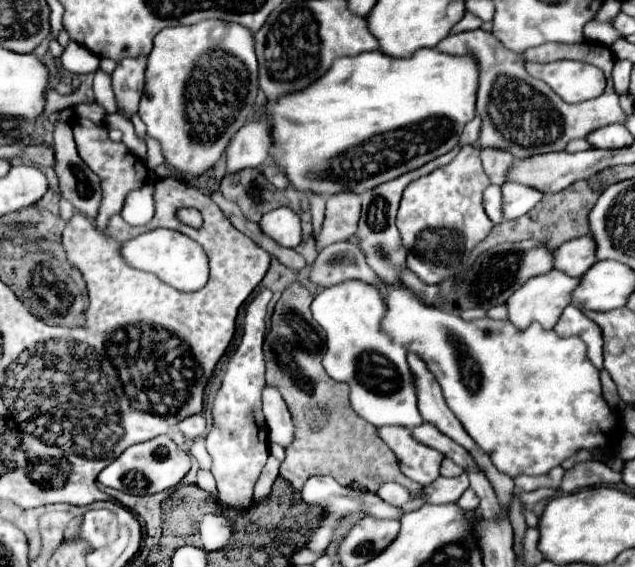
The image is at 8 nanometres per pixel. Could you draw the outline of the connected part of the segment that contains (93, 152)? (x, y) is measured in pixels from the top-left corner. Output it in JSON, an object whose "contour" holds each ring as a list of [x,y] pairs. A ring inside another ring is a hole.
{"contour":[[[76,117],[72,123],[72,131],[78,153],[83,161],[88,161],[88,167],[100,177],[102,189],[102,201],[96,217],[96,223],[100,231],[106,229],[110,217],[120,213],[124,199],[130,191],[140,189],[146,183],[146,169],[142,175],[136,171],[138,159],[128,151],[124,143],[114,143],[108,139],[108,131],[104,127],[96,127],[92,121]]]}

